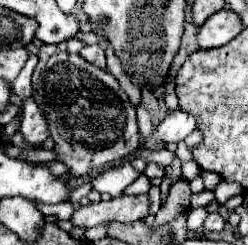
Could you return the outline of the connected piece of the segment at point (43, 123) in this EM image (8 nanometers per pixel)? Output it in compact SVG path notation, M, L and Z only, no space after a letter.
M23 98L23 122L21 122L21 134L25 138L25 144L35 148L43 144L47 136L47 120L43 120L43 114L39 112L39 106L33 98Z

